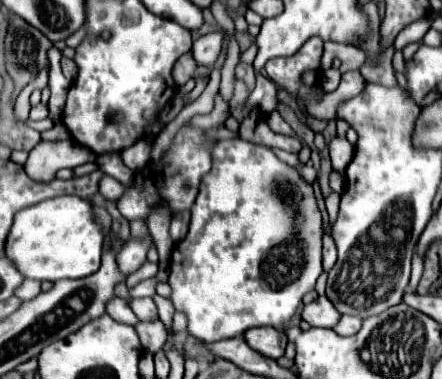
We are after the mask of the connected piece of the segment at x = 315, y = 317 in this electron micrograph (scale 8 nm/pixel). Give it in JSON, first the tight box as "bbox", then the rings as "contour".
{"bbox":[302,297,342,329],"contour":[[[318,297],[302,311],[302,319],[306,323],[310,323],[312,327],[324,327],[324,329],[332,329],[340,321],[340,317],[342,315],[332,305],[332,301],[328,301],[328,297]]]}

